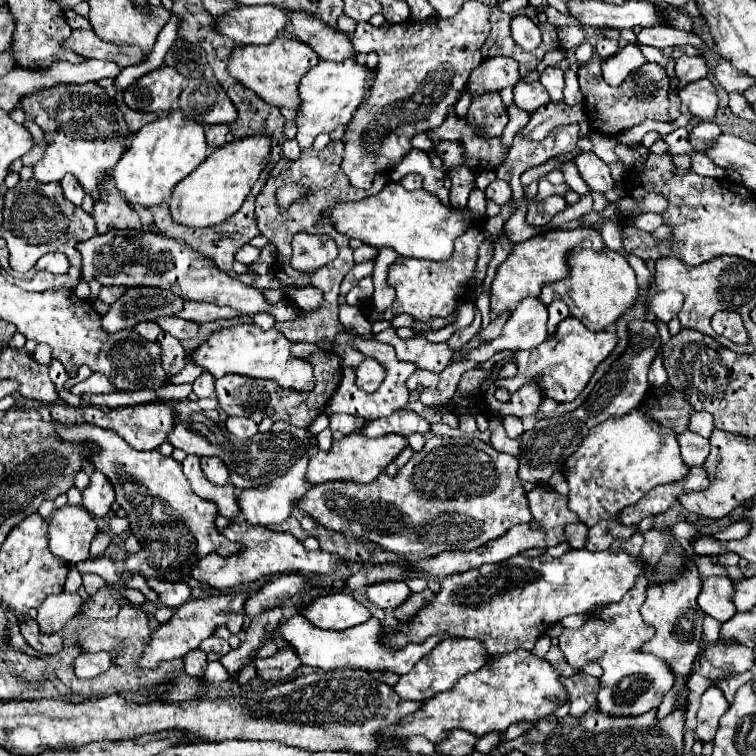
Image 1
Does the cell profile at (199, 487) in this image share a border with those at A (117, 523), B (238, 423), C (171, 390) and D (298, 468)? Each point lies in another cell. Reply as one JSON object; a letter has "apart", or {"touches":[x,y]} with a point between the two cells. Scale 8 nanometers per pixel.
{"A":"apart","B":"apart","C":"apart","D":{"touches":[239,504]}}

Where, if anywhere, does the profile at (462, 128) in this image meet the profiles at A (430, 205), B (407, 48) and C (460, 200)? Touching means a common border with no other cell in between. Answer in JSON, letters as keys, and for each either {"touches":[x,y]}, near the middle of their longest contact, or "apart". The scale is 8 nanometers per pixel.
{"A":"apart","B":{"touches":[443,119]},"C":{"touches":[471,169]}}

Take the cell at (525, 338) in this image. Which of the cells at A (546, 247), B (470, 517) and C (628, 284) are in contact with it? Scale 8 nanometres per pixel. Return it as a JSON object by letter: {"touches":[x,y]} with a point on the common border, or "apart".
{"A":{"touches":[521,300]},"B":"apart","C":{"touches":[542,302]}}

